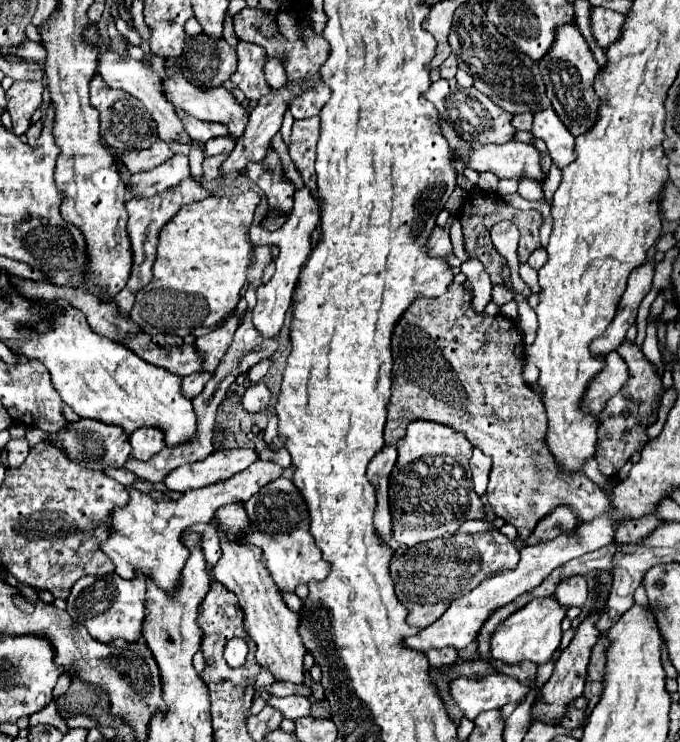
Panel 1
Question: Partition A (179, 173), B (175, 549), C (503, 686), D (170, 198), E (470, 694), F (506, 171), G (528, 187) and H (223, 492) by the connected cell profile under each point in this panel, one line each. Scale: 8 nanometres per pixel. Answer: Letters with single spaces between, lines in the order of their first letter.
A
B H
C E
D
F
G

